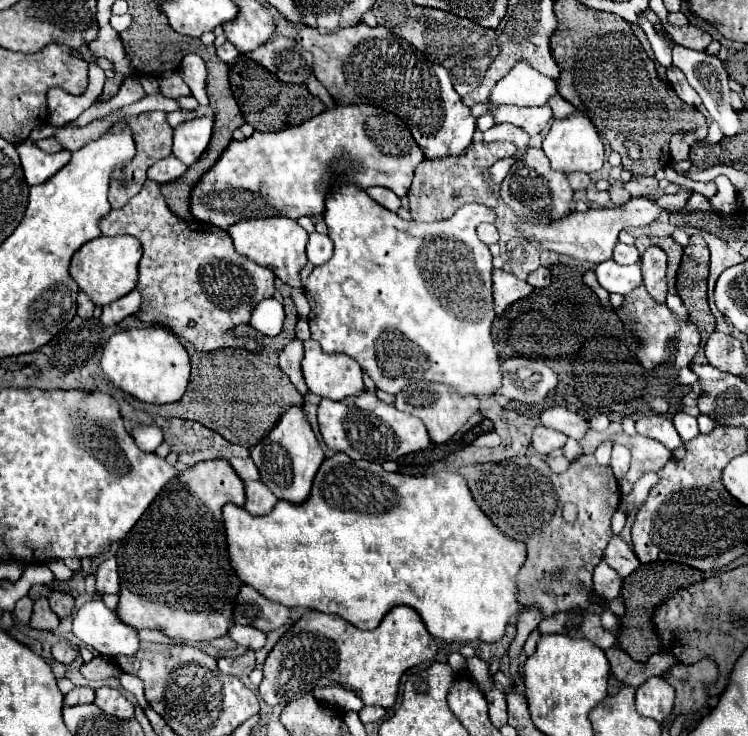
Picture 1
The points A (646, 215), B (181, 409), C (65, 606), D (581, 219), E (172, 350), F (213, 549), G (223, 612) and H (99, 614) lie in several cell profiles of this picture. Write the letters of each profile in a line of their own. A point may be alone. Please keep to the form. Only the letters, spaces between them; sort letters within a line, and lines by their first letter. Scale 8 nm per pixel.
A D
B
C
E
F G
H

